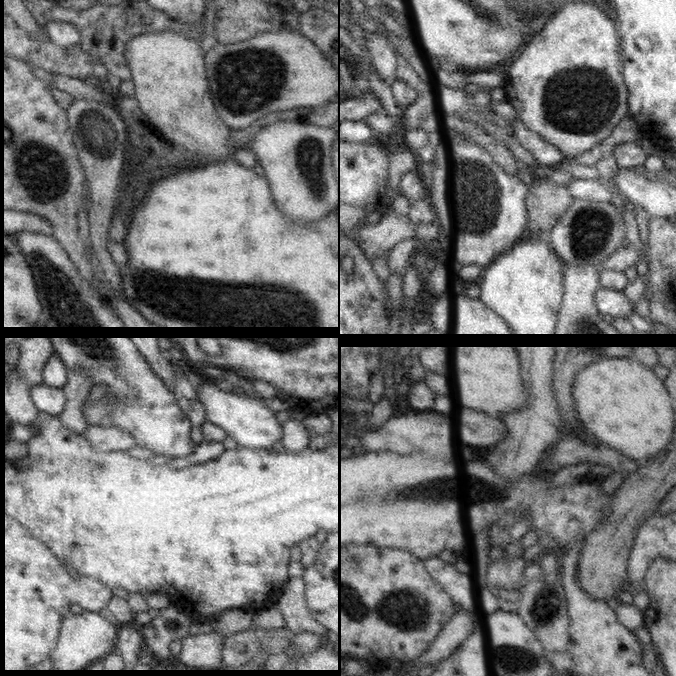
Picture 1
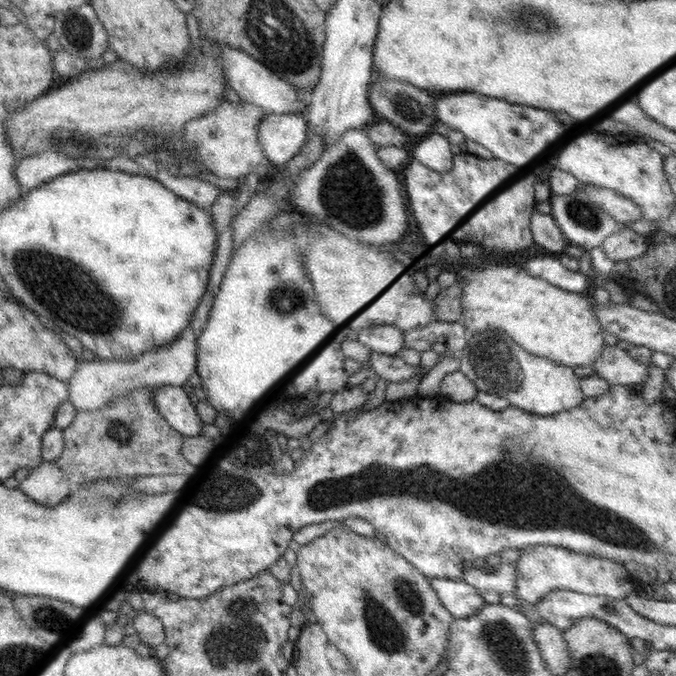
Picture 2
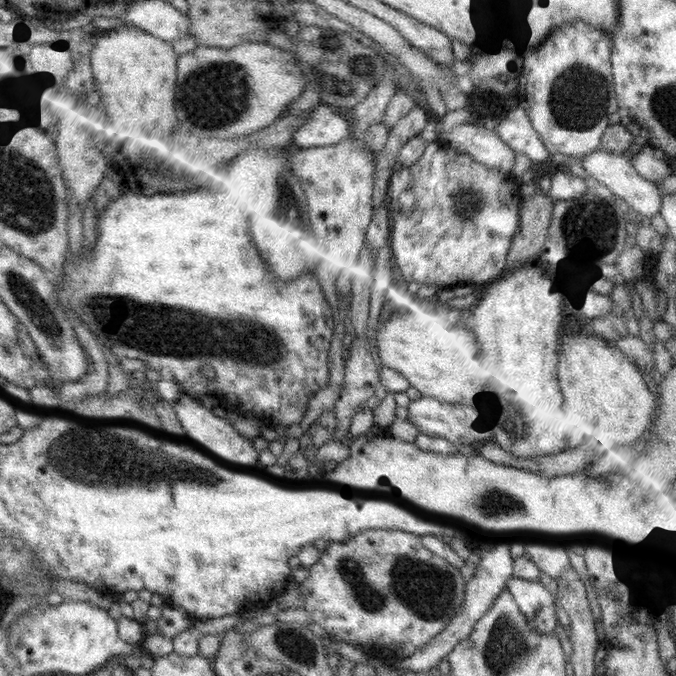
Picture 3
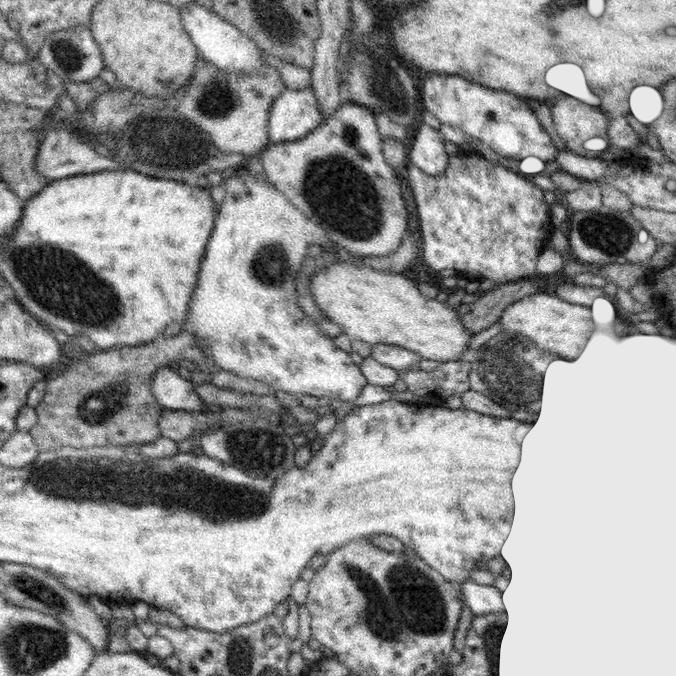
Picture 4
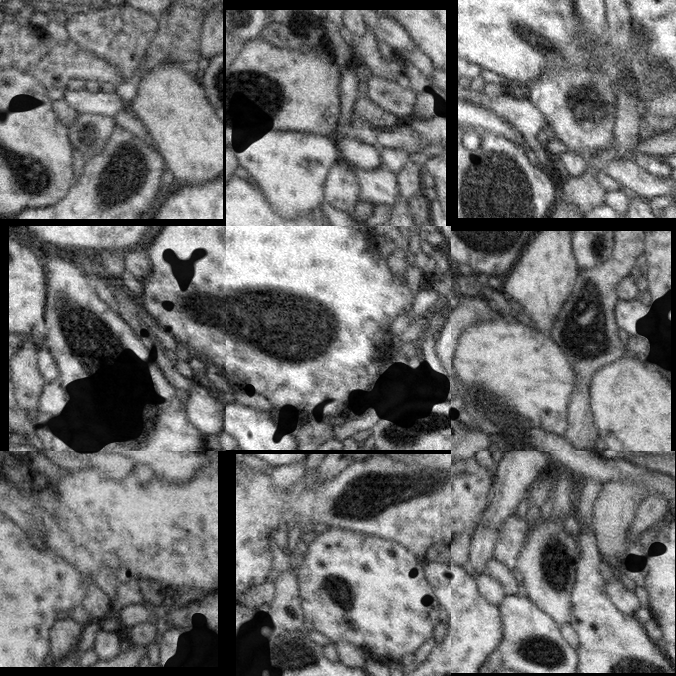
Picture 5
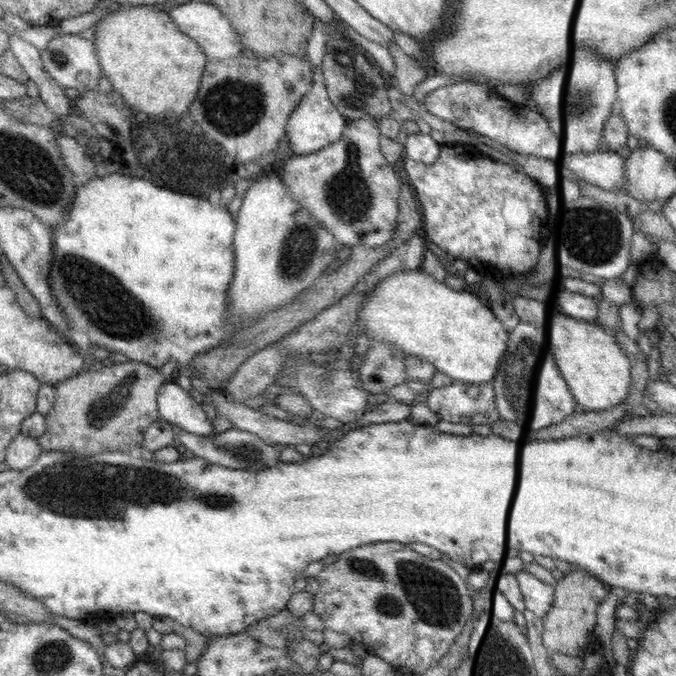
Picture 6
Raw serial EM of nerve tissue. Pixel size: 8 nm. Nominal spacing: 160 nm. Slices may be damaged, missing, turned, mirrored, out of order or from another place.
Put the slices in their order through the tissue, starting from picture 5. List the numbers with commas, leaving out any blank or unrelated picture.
5, 1, 3, 6, 4, 2

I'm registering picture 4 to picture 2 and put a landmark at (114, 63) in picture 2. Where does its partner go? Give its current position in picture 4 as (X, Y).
(109, 71)

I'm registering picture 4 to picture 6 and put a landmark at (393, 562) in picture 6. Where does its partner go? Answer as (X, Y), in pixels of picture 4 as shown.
(369, 567)

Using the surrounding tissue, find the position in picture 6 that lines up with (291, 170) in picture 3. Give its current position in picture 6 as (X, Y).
(308, 178)

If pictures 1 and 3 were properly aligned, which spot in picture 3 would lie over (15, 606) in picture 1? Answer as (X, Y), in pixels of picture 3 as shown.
(22, 599)

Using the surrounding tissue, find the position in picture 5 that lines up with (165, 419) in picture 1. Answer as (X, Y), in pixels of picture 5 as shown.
(163, 424)

